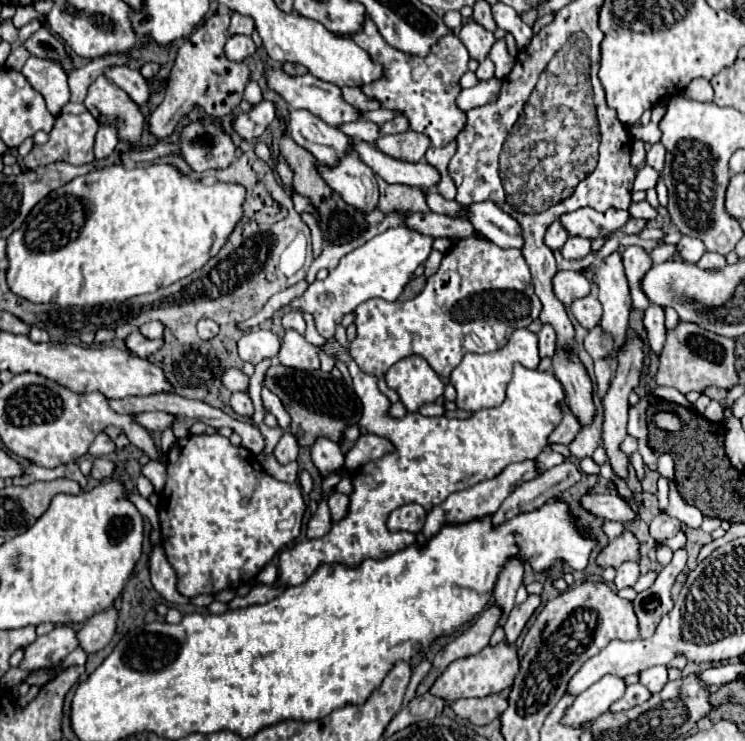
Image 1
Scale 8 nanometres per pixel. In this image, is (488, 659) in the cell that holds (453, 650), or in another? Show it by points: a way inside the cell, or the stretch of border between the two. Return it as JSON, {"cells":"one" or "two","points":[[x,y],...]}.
{"cells":"two","points":[[429,693],[435,680],[447,669],[449,664],[452,664],[455,660],[465,658],[465,656],[480,654],[481,650],[489,645]]}

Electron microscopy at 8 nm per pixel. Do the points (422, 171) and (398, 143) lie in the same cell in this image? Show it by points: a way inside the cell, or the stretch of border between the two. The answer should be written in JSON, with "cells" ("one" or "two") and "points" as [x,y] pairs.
{"cells":"two","points":[[375,143],[375,146],[381,152],[399,160],[415,163],[424,159]]}

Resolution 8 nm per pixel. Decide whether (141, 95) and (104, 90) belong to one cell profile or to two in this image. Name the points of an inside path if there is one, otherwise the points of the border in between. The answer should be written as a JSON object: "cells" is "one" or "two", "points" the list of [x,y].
{"cells":"two","points":[[105,75],[113,84],[125,90],[129,98],[137,106],[141,107]]}

